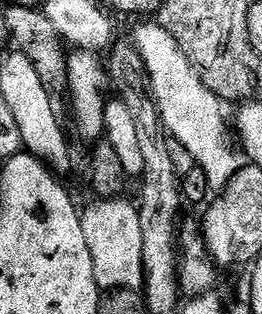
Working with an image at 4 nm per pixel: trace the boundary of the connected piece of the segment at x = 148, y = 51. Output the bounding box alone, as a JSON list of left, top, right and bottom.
[133,22,241,193]

